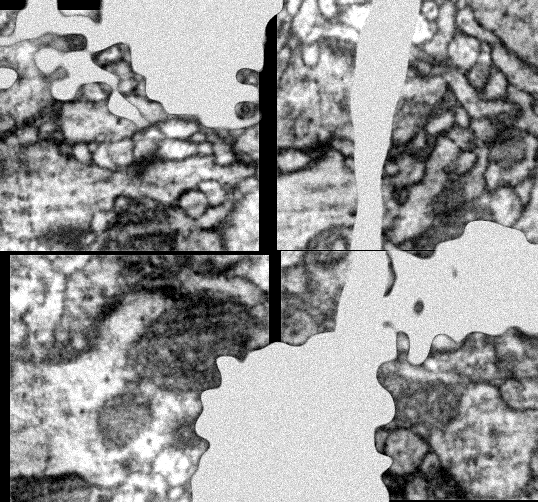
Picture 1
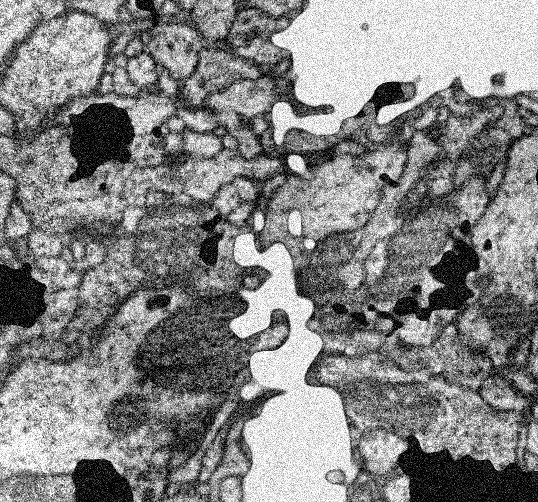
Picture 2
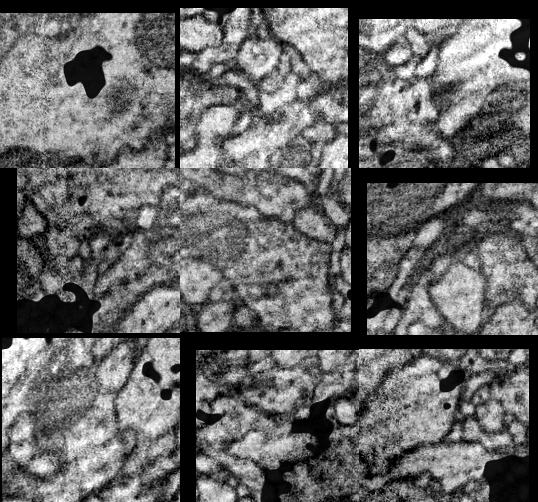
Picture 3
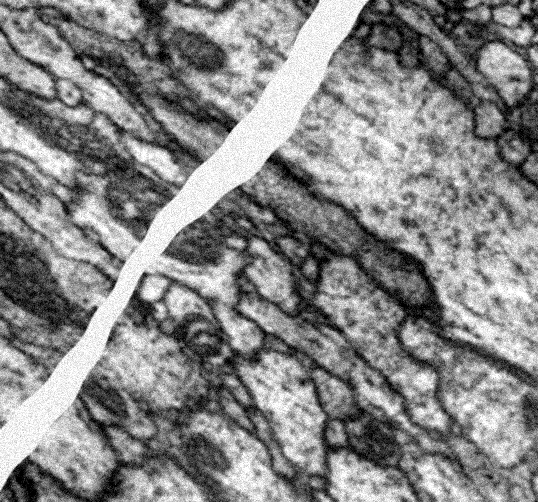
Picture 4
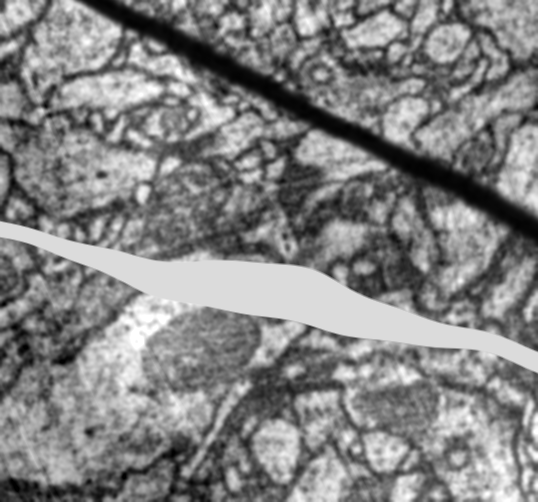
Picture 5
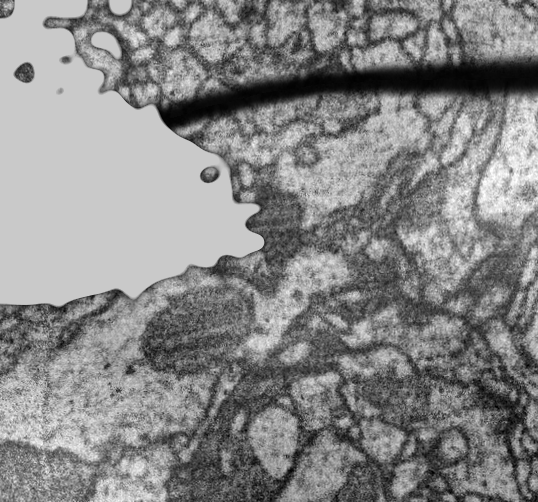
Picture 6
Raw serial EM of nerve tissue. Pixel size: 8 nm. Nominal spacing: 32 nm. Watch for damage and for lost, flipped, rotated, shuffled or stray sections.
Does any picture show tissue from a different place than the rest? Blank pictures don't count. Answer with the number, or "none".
4

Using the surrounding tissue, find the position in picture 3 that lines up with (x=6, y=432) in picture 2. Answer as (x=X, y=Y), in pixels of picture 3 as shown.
(x=1, y=110)

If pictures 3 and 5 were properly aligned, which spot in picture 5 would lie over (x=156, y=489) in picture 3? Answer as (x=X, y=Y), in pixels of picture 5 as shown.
(x=530, y=287)

